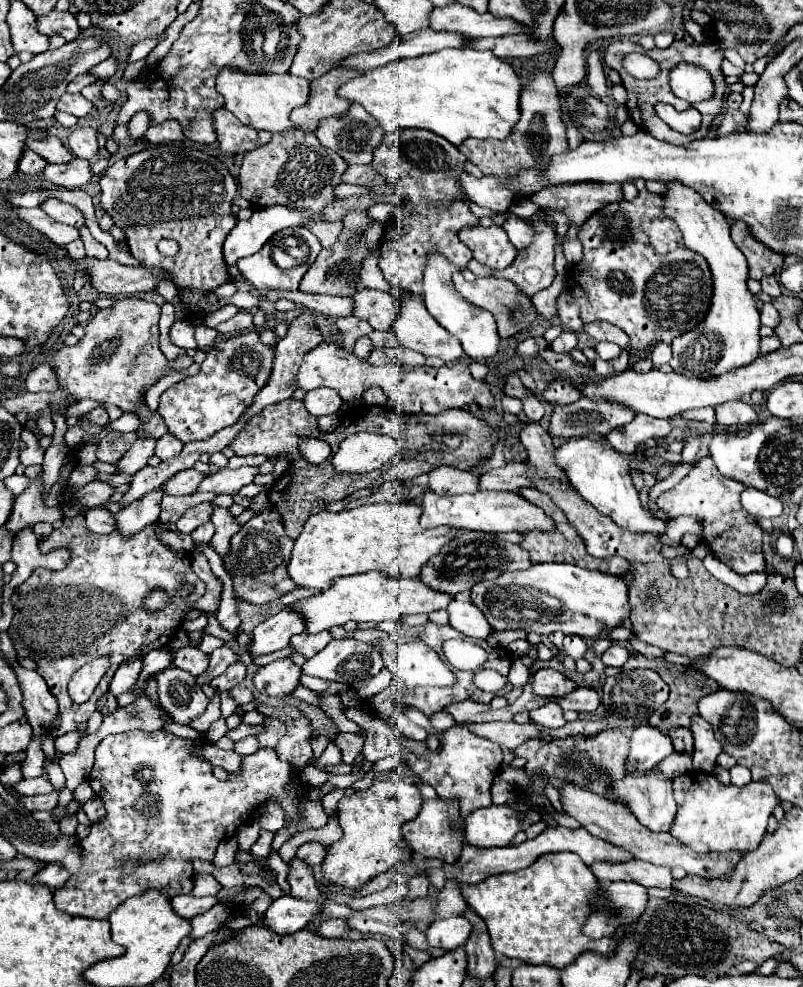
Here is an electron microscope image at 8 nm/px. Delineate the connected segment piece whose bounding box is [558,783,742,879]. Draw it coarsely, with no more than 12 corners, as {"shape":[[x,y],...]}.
{"shape":[[562,785],[566,815],[634,859],[706,879],[730,875],[738,851],[694,853],[652,833],[622,803]]}

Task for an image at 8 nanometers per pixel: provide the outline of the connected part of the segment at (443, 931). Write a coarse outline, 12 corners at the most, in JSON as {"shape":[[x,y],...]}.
{"shape":[[466,917],[434,921],[426,941],[436,949],[466,943],[472,925]]}

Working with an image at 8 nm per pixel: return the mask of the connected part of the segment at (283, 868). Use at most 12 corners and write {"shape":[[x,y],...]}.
{"shape":[[272,850],[268,863],[277,873],[277,884],[285,894],[290,893],[287,875],[289,867],[278,851]]}

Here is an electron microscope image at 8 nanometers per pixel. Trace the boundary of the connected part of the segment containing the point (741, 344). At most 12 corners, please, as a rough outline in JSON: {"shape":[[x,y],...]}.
{"shape":[[670,181],[664,215],[712,271],[712,307],[668,365],[718,377],[760,355],[760,313],[730,223]]}

